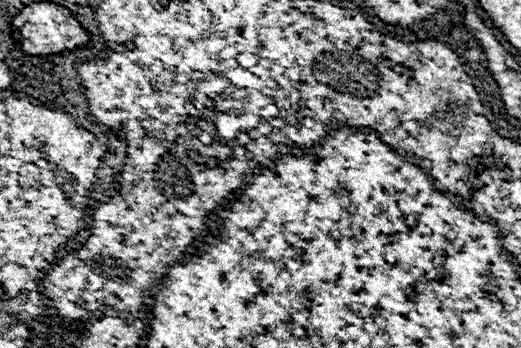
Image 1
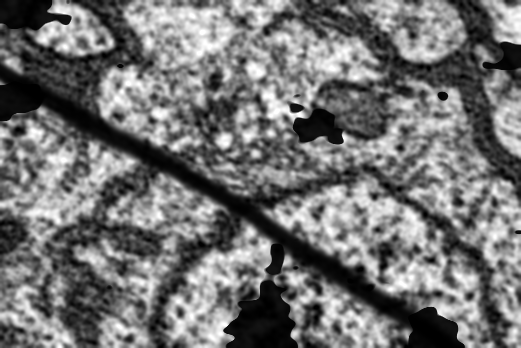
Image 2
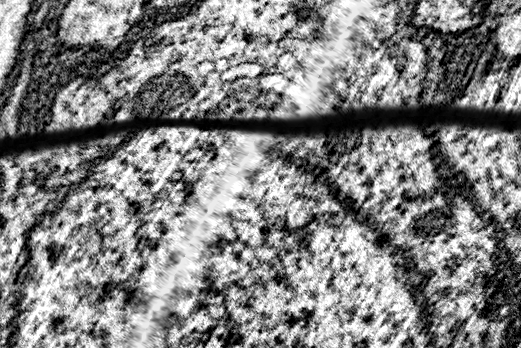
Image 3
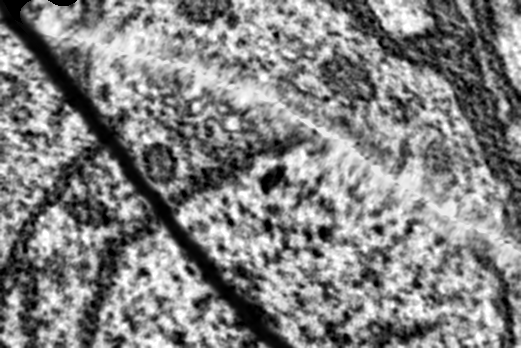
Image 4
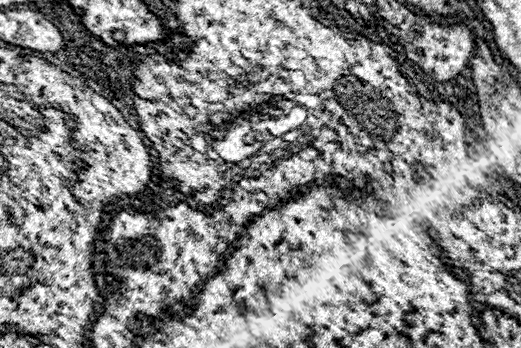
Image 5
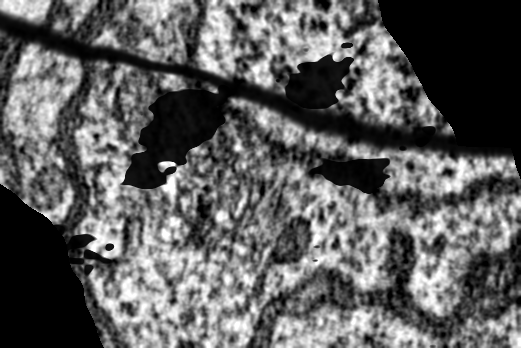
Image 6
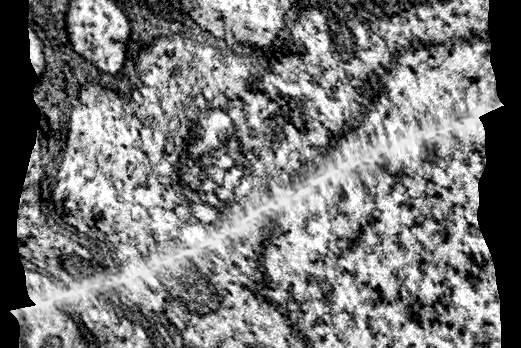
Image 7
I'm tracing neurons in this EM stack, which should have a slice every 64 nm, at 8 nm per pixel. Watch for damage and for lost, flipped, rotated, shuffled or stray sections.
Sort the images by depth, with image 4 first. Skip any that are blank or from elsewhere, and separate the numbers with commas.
4, 3, 1, 6, 2, 7, 5

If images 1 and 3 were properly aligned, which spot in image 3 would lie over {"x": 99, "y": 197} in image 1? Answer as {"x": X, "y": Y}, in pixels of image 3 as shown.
{"x": 415, "y": 138}

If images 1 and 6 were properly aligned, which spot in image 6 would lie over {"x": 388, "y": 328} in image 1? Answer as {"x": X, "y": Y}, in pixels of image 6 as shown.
{"x": 354, "y": 28}

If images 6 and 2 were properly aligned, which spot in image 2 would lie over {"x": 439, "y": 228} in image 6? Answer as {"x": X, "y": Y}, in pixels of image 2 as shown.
{"x": 130, "y": 281}

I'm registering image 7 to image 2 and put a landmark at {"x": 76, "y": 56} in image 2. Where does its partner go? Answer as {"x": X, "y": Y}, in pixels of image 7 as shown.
{"x": 119, "y": 20}

